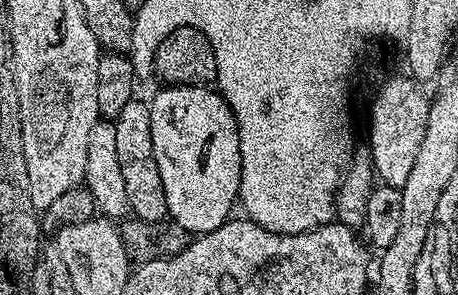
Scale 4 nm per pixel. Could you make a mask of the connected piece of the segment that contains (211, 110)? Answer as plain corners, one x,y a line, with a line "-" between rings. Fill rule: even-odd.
165,85
160,89
149,103
151,145
155,145
155,165
163,177
163,193
167,193
168,218
194,236
205,235
229,222
241,193
237,122
221,92
212,86

